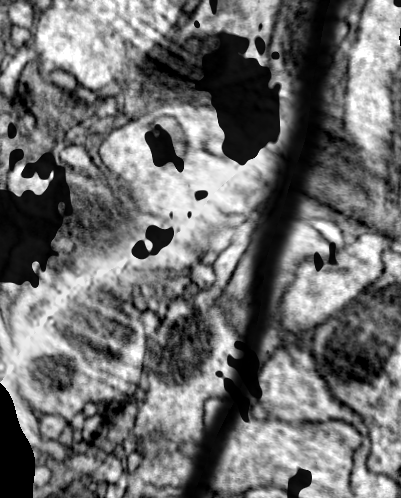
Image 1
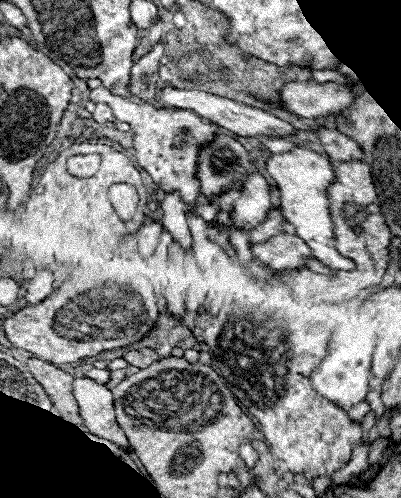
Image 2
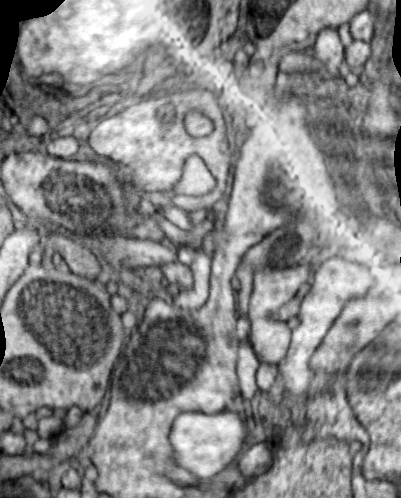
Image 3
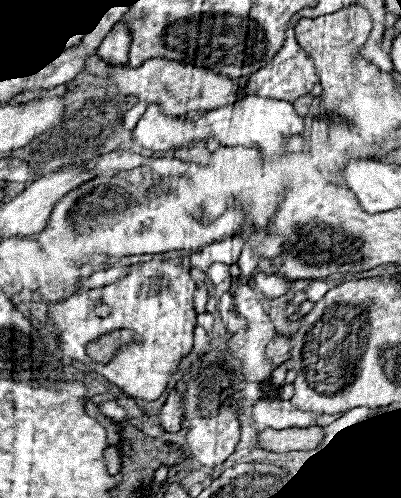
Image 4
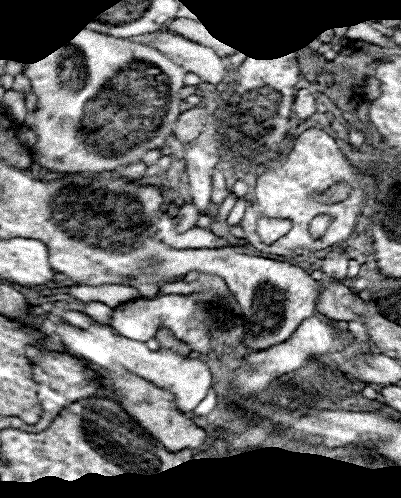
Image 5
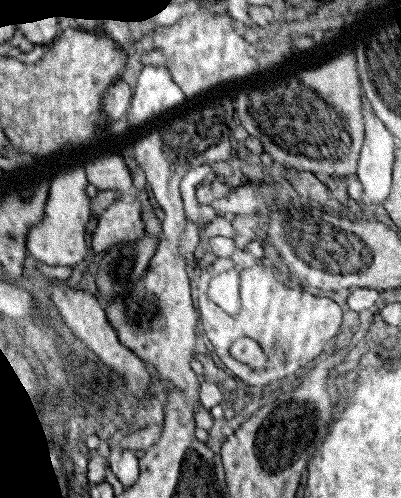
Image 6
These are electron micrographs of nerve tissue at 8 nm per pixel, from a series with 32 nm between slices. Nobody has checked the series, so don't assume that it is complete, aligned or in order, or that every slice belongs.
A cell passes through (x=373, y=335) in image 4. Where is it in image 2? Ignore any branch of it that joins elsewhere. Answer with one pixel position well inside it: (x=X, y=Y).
(x=188, y=427)

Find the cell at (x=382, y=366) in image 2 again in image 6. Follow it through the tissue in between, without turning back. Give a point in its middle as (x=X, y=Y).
(x=114, y=99)

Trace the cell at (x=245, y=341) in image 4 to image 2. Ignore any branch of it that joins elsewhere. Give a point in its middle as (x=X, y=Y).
(x=175, y=299)

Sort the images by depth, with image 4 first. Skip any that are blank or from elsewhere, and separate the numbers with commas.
4, 1, 5, 3, 6, 2

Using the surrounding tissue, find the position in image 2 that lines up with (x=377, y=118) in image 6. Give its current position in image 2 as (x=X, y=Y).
(x=110, y=438)

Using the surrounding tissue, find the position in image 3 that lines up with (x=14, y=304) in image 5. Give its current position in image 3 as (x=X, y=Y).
(x=263, y=454)

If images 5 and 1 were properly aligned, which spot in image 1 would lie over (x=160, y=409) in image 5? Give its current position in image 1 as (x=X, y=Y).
(x=328, y=279)

